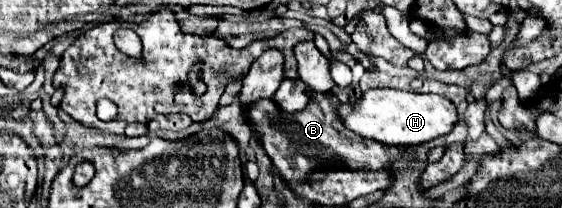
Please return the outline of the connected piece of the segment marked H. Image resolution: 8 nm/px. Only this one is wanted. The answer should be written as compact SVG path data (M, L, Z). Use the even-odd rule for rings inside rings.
M368 89L358 99L342 105L344 127L358 133L360 137L374 139L386 145L420 145L434 137L450 133L456 123L456 107L442 95L414 93L400 89Z

